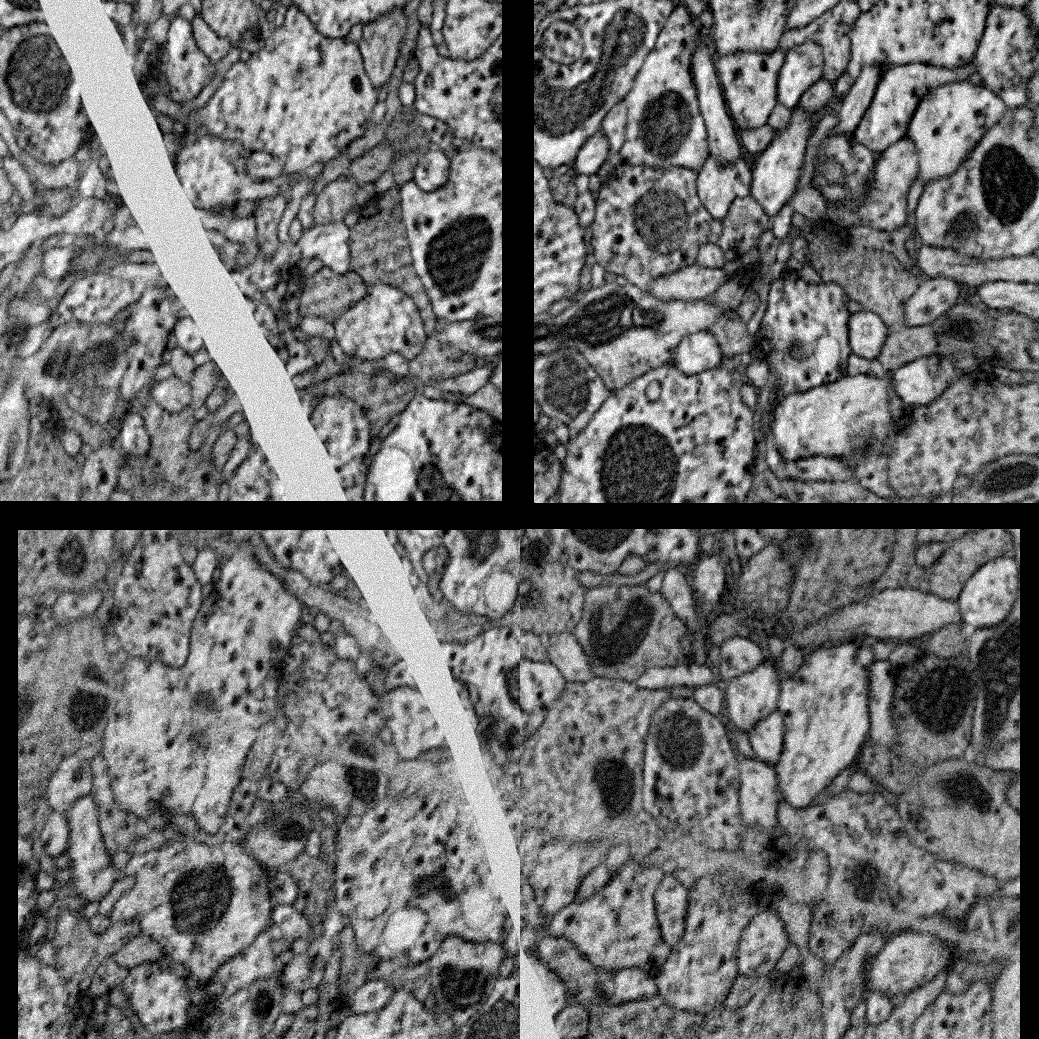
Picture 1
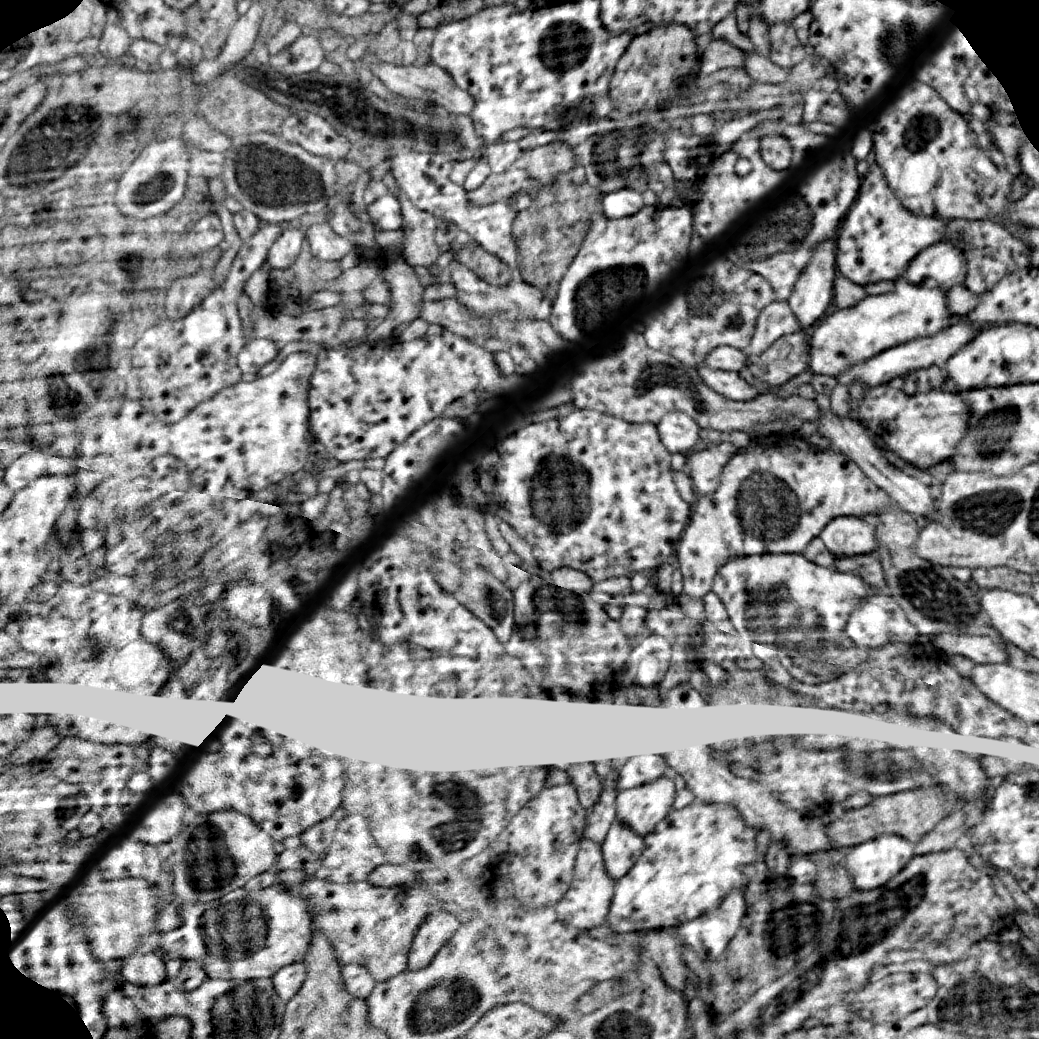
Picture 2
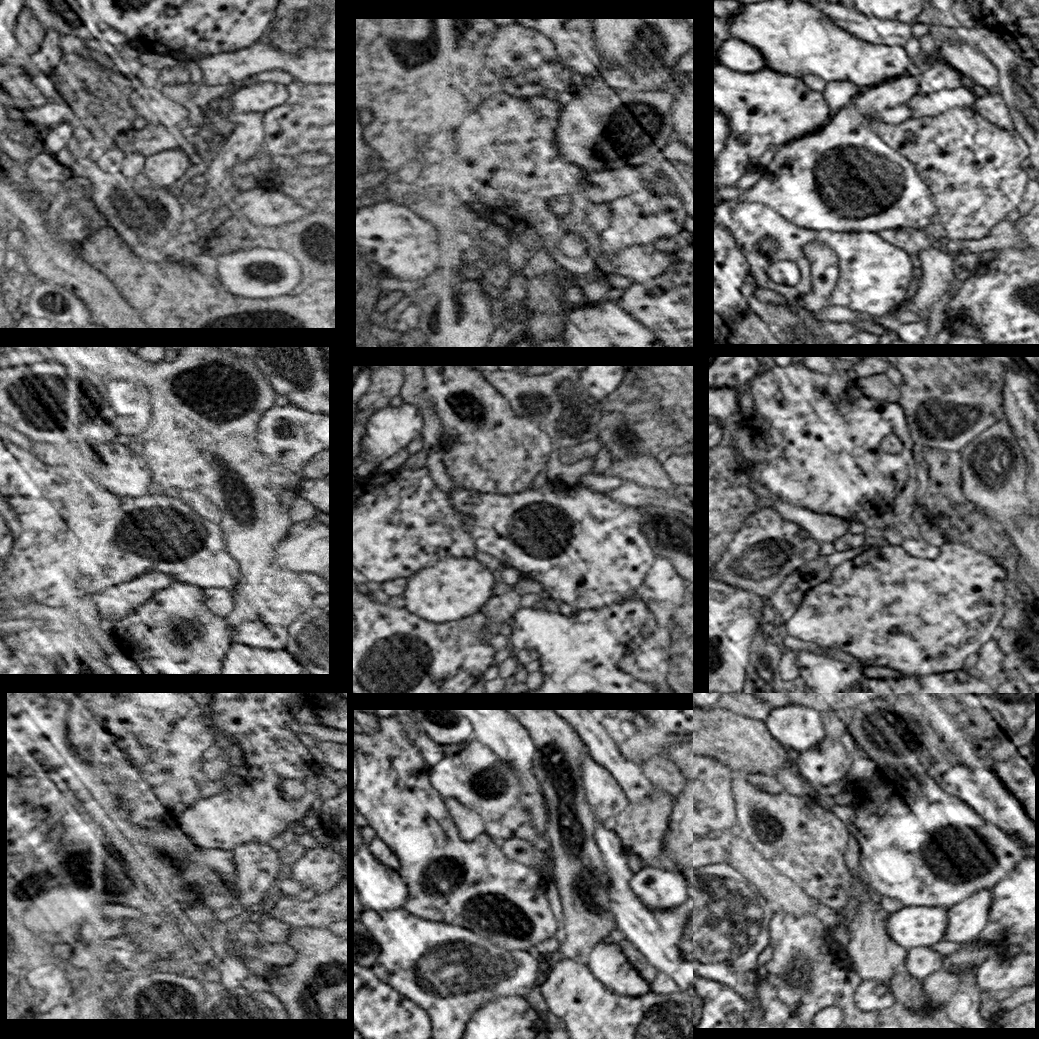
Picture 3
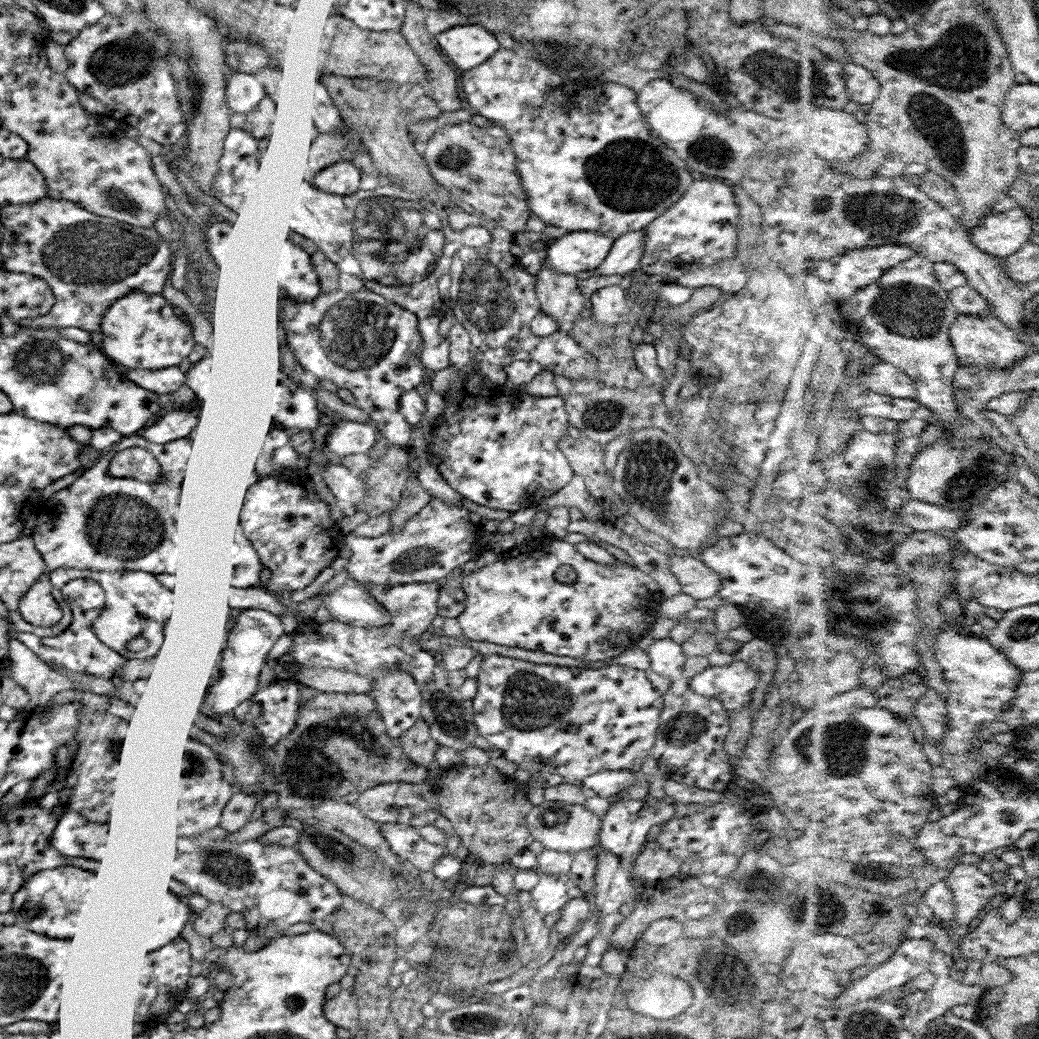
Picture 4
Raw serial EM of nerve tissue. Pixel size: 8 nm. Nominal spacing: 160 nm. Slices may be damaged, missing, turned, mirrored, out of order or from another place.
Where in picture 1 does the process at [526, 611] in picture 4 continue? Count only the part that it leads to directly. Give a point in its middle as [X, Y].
[446, 466]

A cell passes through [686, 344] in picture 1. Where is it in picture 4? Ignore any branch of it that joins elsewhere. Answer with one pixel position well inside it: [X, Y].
[349, 439]

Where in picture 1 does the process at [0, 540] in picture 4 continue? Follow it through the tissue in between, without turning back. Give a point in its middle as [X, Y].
[748, 88]

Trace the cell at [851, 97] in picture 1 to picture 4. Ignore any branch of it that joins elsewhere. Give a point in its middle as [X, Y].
[166, 381]

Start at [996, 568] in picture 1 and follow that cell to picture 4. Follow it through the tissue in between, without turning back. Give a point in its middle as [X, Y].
[468, 46]

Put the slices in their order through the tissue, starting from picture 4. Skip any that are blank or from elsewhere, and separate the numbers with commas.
4, 3, 2, 1

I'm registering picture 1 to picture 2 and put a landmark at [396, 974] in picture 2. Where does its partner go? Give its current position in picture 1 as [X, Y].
[662, 954]

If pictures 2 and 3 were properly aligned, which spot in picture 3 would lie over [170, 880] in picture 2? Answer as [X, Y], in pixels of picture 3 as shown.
[676, 133]

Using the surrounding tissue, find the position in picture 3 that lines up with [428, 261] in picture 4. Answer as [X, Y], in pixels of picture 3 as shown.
[747, 937]

